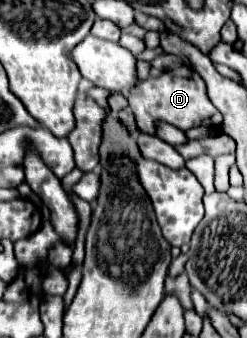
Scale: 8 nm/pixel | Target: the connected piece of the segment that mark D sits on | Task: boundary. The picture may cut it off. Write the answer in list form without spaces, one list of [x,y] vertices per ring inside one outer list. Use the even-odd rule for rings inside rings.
[[[187,67],[168,70],[166,73],[164,71],[158,78],[148,78],[140,82],[138,90],[132,90],[128,94],[128,100],[130,100],[128,104],[134,116],[134,122],[138,130],[144,134],[156,134],[158,122],[172,124],[180,128],[182,132],[194,126],[218,128],[222,124],[222,114],[218,114],[214,104],[210,104],[210,100],[206,98],[206,86],[202,78],[197,72],[190,71],[190,68],[187,69]]]

